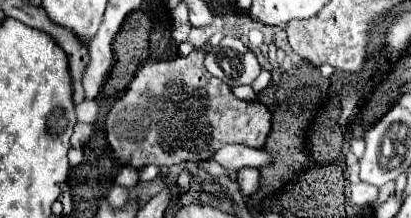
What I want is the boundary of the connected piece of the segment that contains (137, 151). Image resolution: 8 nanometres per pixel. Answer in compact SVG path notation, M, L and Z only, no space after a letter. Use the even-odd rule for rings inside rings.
M206 43L204 47L192 51L186 57L170 59L170 61L156 61L144 63L124 97L120 97L108 113L106 119L106 135L108 143L114 151L114 157L124 167L142 169L146 165L170 167L184 161L202 161L212 159L212 155L226 143L240 143L254 149L262 149L266 137L272 127L272 113L258 101L240 101L234 97L232 89L210 75L204 67L204 57L210 53L212 45Z

